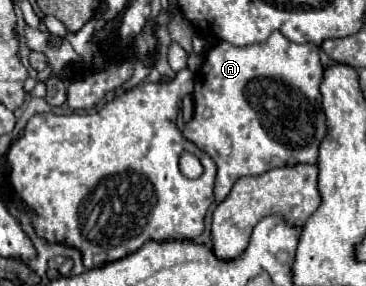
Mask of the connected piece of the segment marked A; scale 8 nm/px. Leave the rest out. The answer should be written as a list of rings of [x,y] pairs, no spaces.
[[[273,32],[263,44],[245,48],[221,42],[205,54],[201,68],[195,74],[195,112],[193,120],[183,128],[183,136],[197,148],[207,152],[217,166],[215,200],[221,202],[235,180],[241,176],[265,174],[271,168],[293,164],[315,164],[319,144],[325,138],[325,114],[321,110],[319,84],[323,80],[323,64],[319,60],[319,46],[295,44],[283,34]]]

